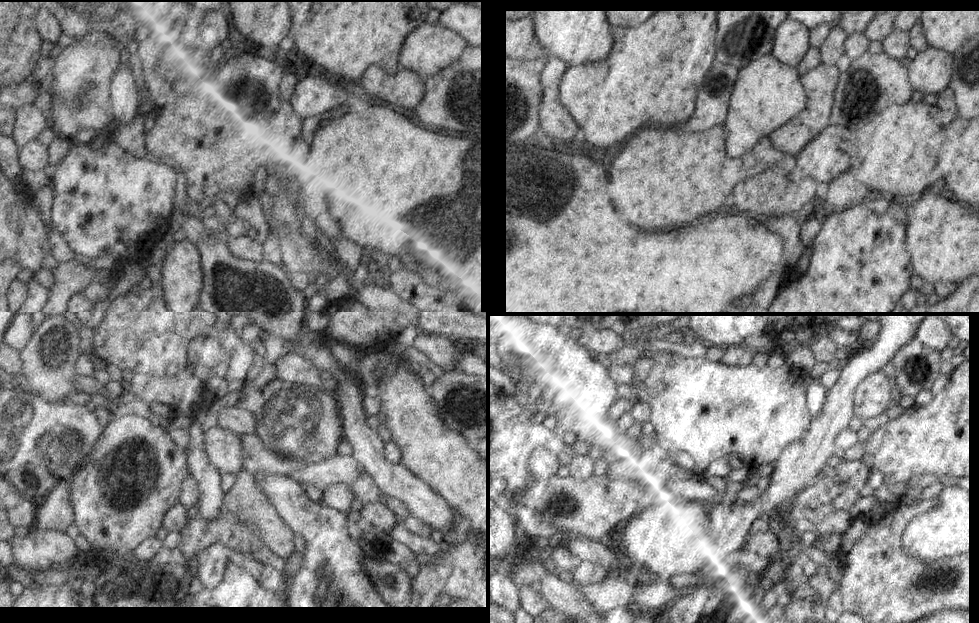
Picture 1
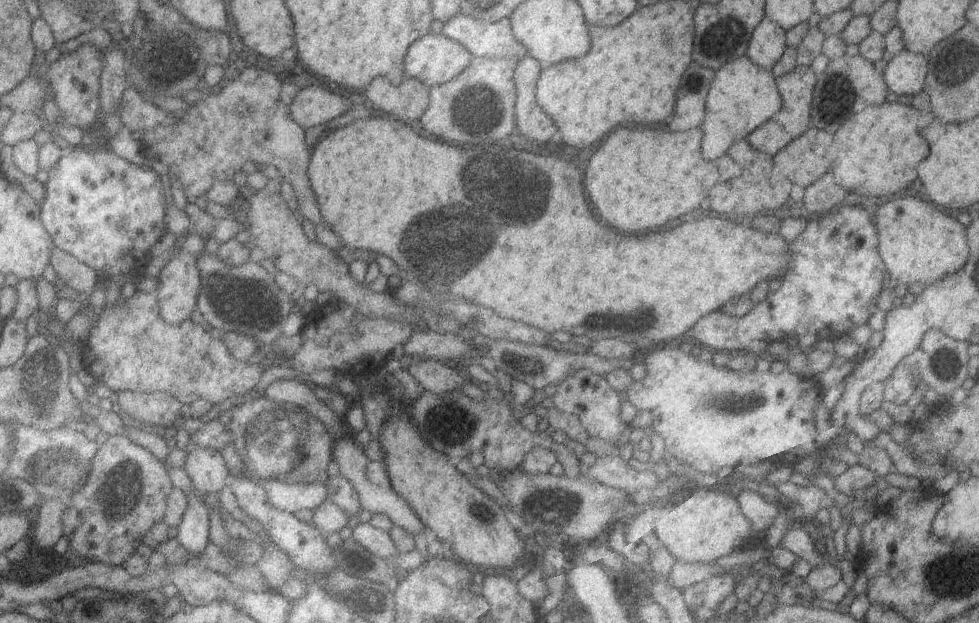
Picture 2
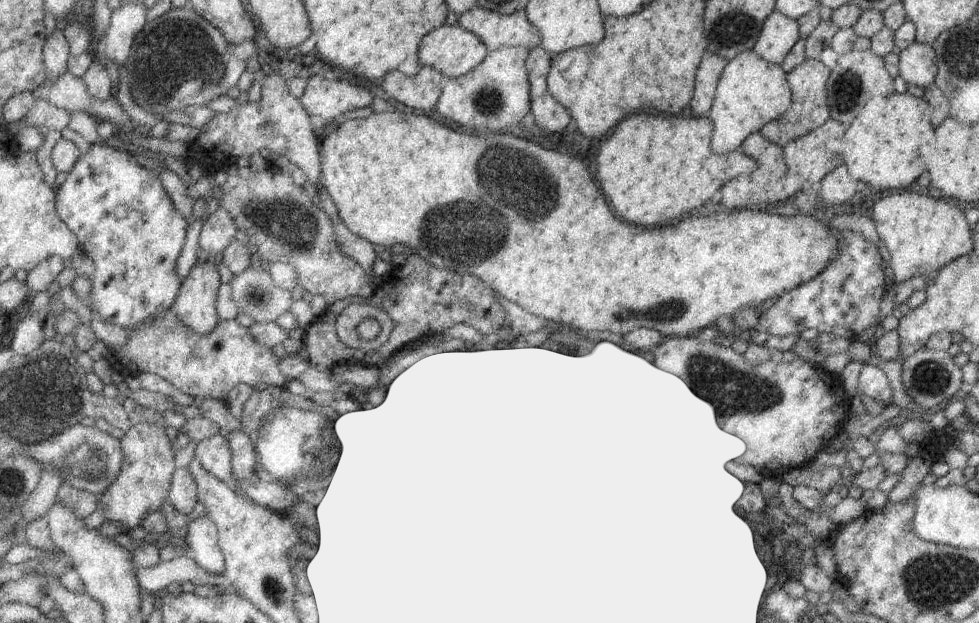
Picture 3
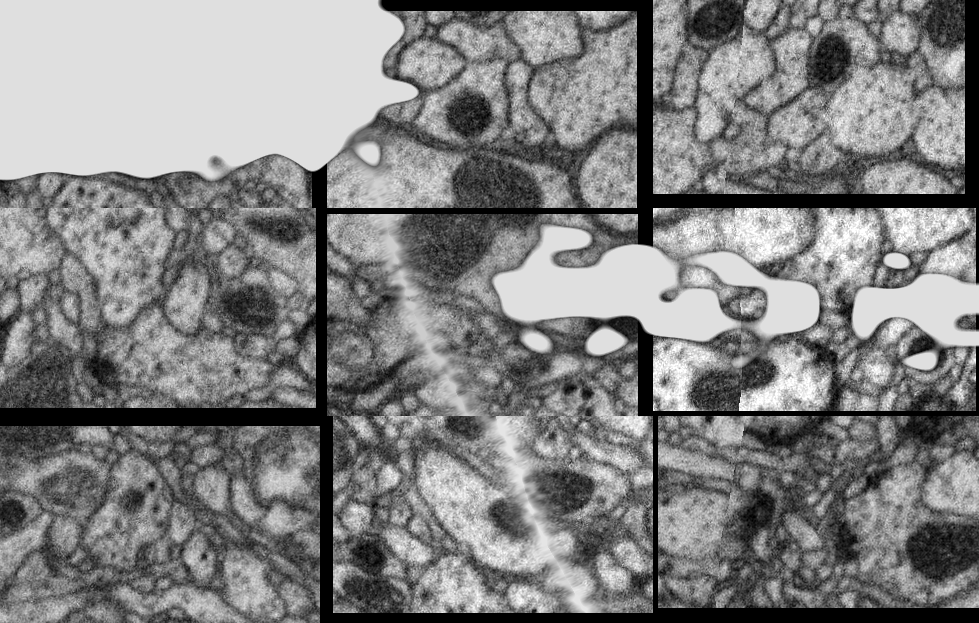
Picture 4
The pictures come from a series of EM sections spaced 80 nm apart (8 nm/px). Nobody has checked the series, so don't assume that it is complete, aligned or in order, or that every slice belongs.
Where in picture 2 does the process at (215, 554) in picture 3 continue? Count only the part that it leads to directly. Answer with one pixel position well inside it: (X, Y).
(193, 533)

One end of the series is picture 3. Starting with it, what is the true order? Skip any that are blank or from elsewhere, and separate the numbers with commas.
3, 4, 2, 1

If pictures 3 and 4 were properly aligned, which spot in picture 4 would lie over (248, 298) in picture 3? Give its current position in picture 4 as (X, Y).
(240, 308)

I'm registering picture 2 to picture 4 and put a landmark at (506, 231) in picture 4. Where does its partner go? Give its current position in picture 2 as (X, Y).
(513, 231)

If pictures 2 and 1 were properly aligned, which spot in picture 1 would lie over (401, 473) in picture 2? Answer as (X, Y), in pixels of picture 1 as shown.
(414, 453)

